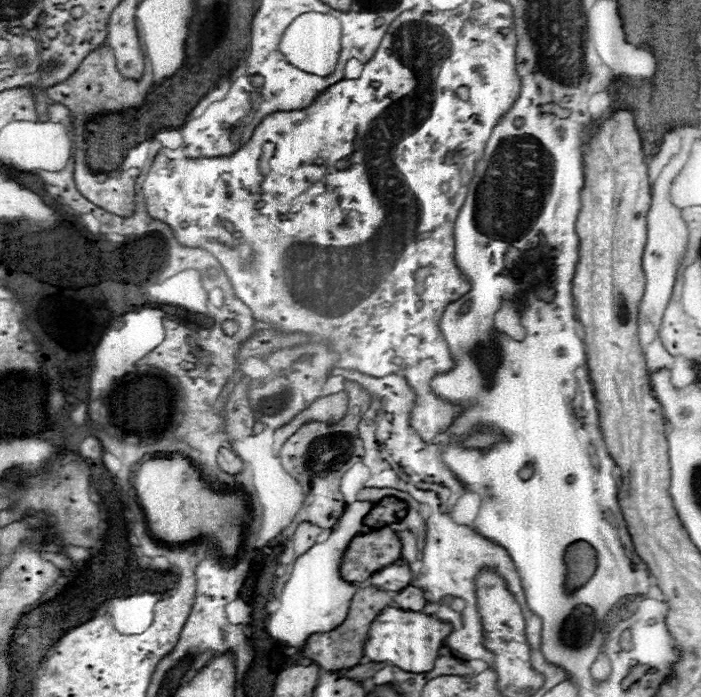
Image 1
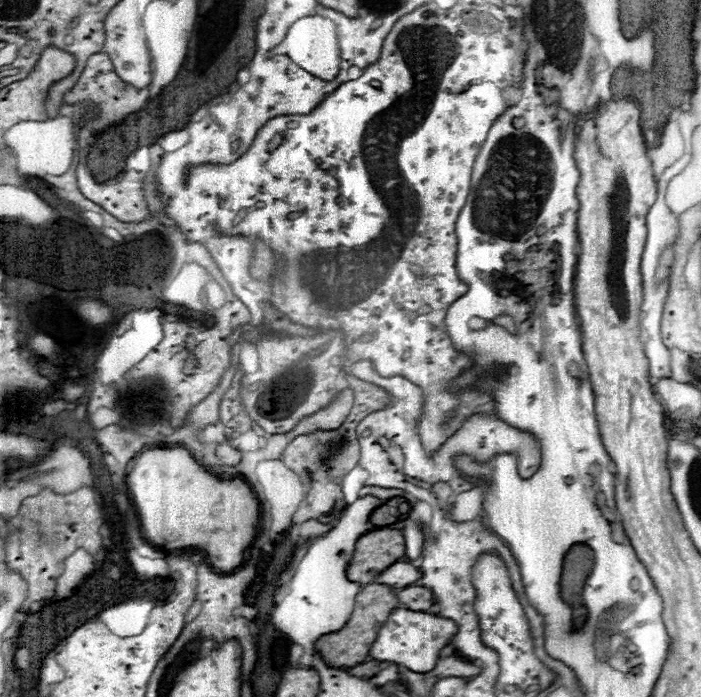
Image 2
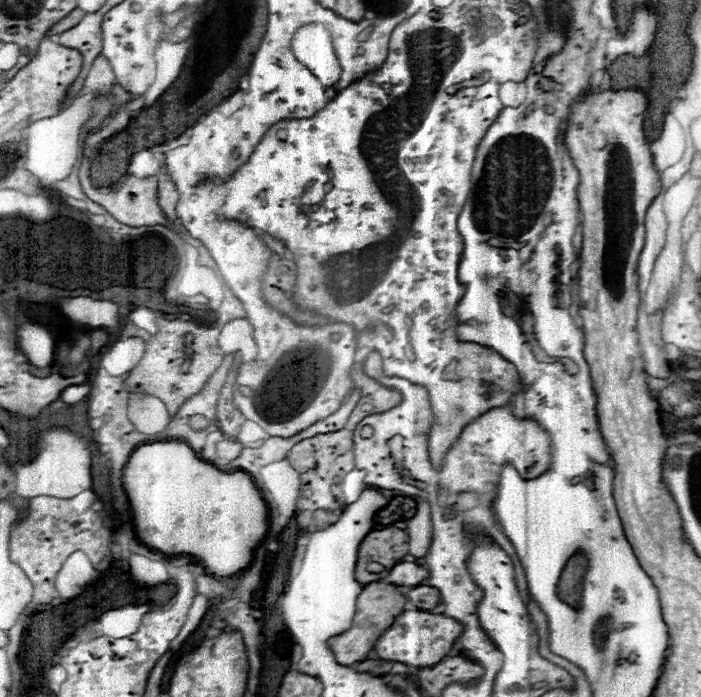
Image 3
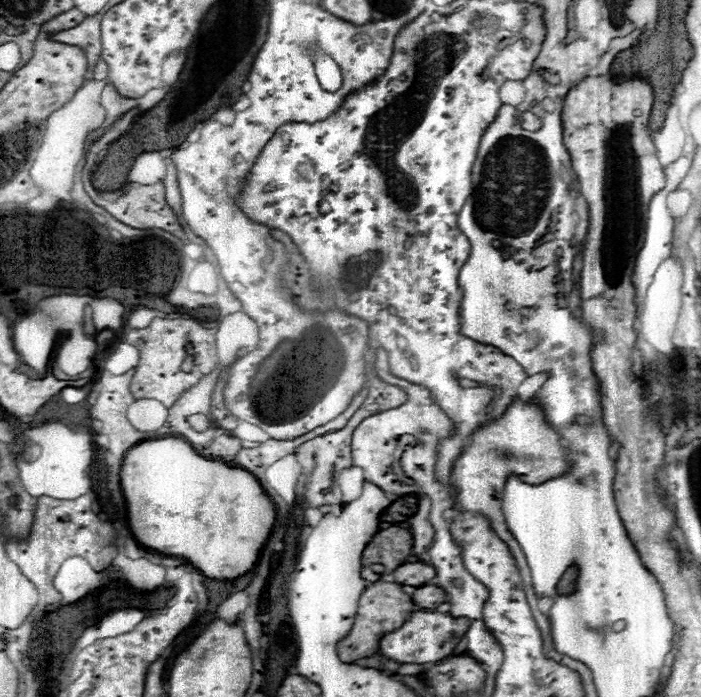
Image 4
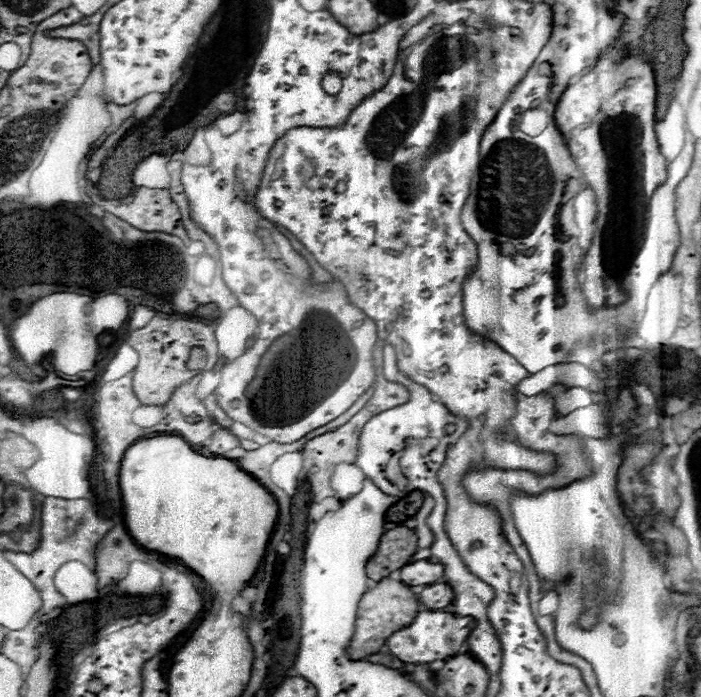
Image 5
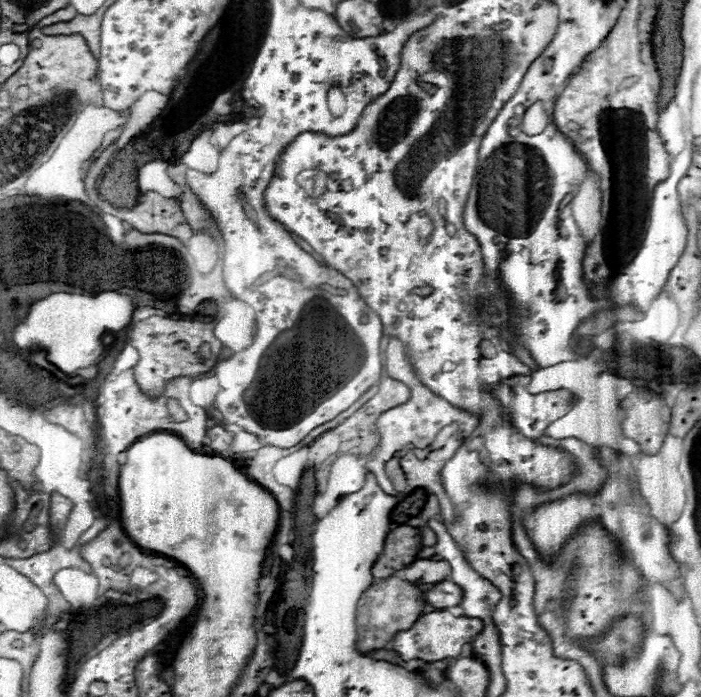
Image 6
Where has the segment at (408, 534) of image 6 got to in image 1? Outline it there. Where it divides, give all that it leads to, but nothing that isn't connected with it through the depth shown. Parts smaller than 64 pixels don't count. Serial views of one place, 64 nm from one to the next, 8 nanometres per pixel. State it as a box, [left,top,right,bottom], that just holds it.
[340,528,402,582]

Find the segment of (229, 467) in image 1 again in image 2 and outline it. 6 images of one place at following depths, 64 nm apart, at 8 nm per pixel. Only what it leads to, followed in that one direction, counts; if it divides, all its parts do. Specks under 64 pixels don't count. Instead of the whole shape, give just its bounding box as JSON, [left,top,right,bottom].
[218,444,240,466]

